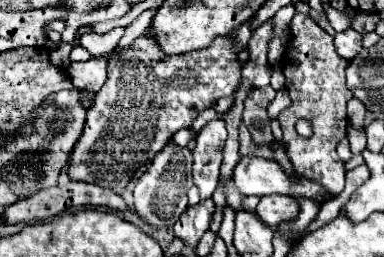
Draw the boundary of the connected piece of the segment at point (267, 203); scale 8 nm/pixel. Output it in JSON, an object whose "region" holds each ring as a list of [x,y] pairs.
{"region":[[[282,194],[262,196],[256,212],[262,218],[262,222],[266,222],[270,228],[276,228],[278,224],[294,220],[294,216],[298,216],[298,200]]]}

